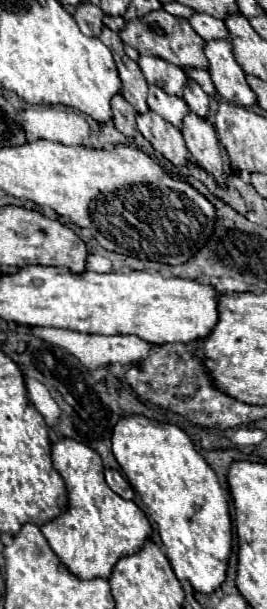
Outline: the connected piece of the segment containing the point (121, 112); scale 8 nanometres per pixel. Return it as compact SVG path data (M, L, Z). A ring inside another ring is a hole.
M115 95L111 99L111 111L113 111L113 123L117 131L121 131L125 137L133 137L137 133L135 127L137 111L123 99L123 95Z

